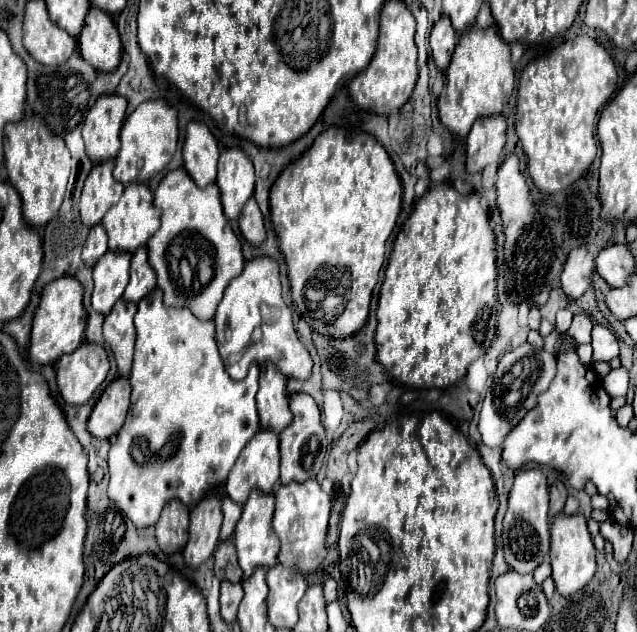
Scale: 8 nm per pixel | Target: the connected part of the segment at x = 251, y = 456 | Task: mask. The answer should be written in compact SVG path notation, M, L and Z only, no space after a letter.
M259 429L255 437L251 437L251 441L245 445L243 453L239 455L239 461L235 463L235 469L229 473L225 491L229 499L243 505L253 487L261 489L263 493L271 493L277 481L279 481L279 433L271 429Z

